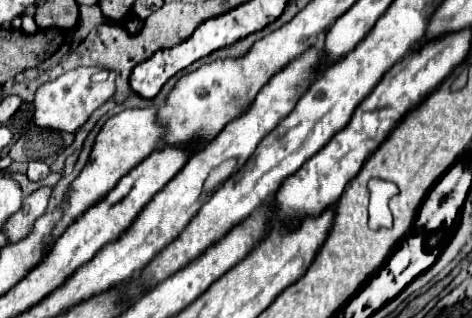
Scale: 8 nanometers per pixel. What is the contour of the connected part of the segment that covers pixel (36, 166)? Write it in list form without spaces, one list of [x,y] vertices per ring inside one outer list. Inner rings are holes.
[[[30,161],[26,175],[28,175],[30,181],[42,181],[48,173],[50,173],[50,167],[46,163],[42,163],[42,161]]]

